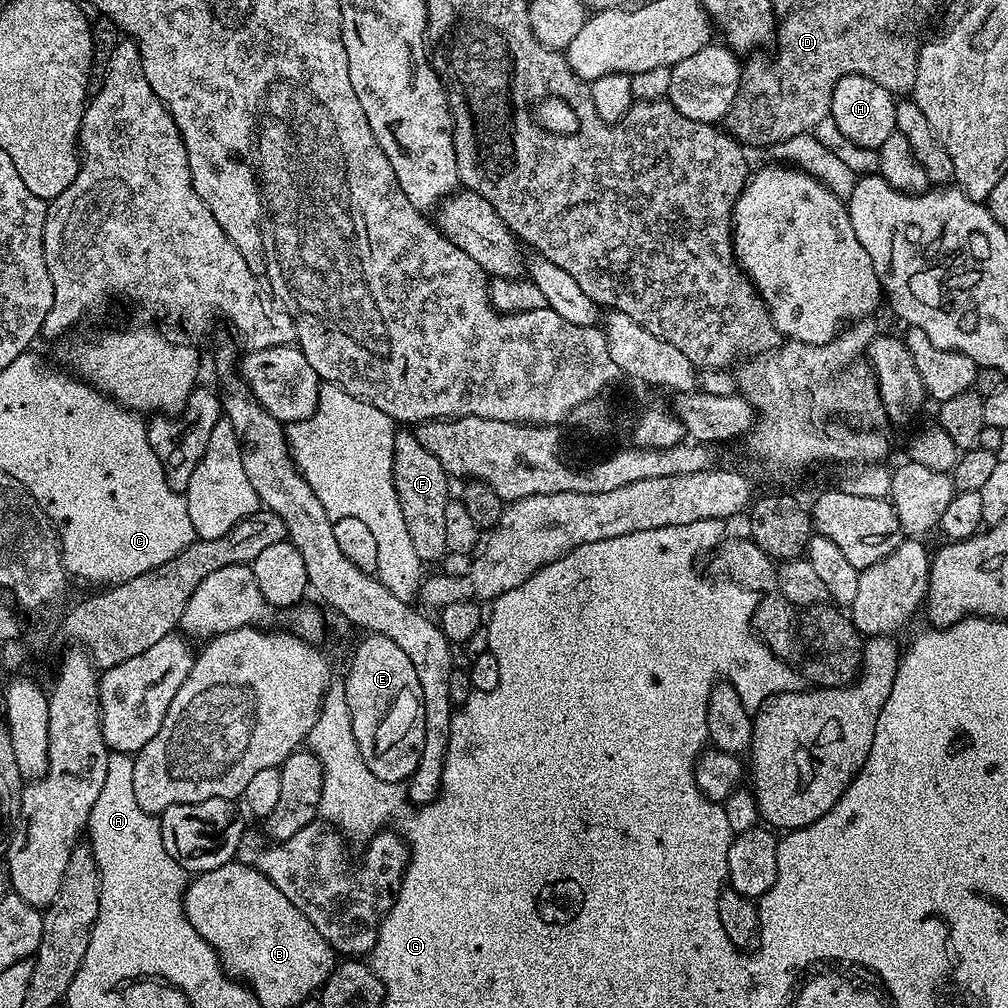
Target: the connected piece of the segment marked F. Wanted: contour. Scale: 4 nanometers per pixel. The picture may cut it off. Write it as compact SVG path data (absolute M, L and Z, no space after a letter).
M400 430L394 442L394 462L392 477L396 483L396 493L402 506L402 518L406 518L406 530L410 530L410 538L414 542L414 550L425 565L443 561L449 550L446 546L446 506L450 499L448 472L422 446L419 435L412 430Z

